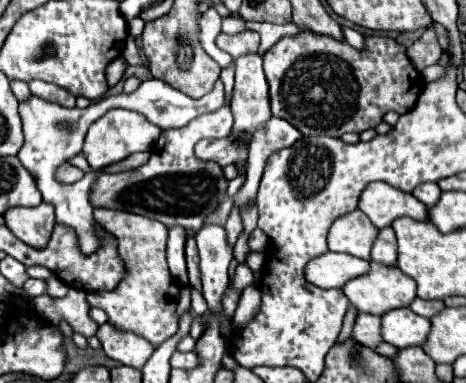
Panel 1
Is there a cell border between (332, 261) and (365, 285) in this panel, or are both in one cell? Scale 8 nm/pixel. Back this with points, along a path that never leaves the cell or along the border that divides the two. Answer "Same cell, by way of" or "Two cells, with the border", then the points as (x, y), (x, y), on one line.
Two cells, with the border (342, 289), (346, 285), (346, 282), (349, 282), (354, 278), (359, 278), (364, 274), (368, 275), (368, 272), (371, 270), (370, 261)

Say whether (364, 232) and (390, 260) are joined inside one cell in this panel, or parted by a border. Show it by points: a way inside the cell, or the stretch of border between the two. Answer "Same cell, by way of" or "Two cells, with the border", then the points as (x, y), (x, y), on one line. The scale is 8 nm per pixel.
Two cells, with the border (371, 261), (372, 246), (376, 243), (376, 238), (378, 238), (380, 229)

